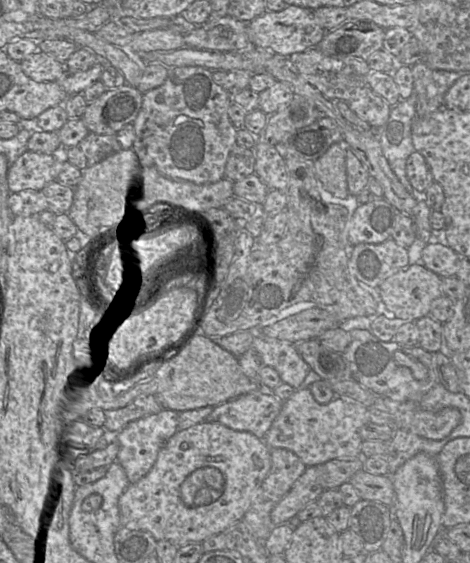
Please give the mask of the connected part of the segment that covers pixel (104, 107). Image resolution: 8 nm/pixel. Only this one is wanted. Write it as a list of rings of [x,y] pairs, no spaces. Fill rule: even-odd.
[[[124,84],[106,90],[96,100],[89,102],[81,120],[90,133],[116,135],[136,119],[142,100],[142,92],[134,86]]]

